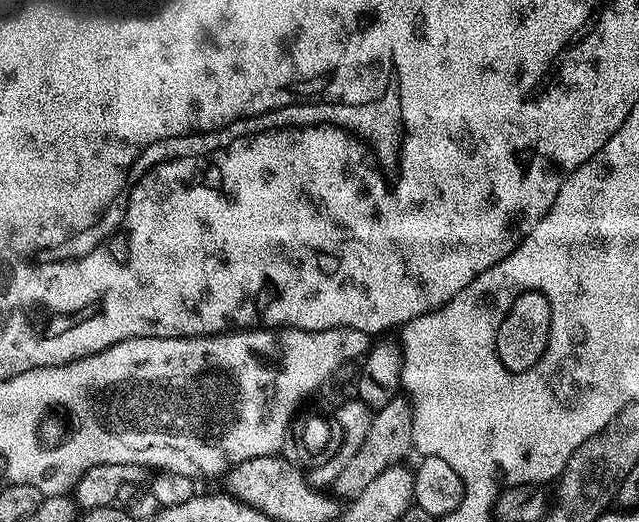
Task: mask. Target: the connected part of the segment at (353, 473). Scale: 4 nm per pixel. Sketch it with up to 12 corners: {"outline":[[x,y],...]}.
{"outline":[[400,393],[373,412],[333,492],[351,501],[414,451],[414,406]]}

